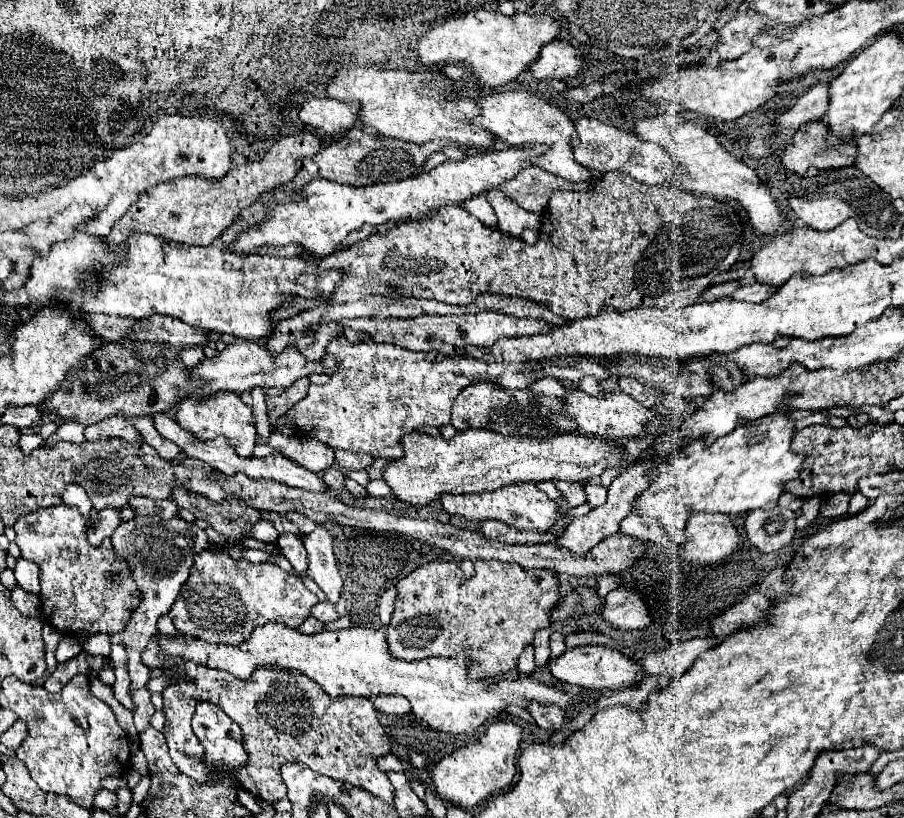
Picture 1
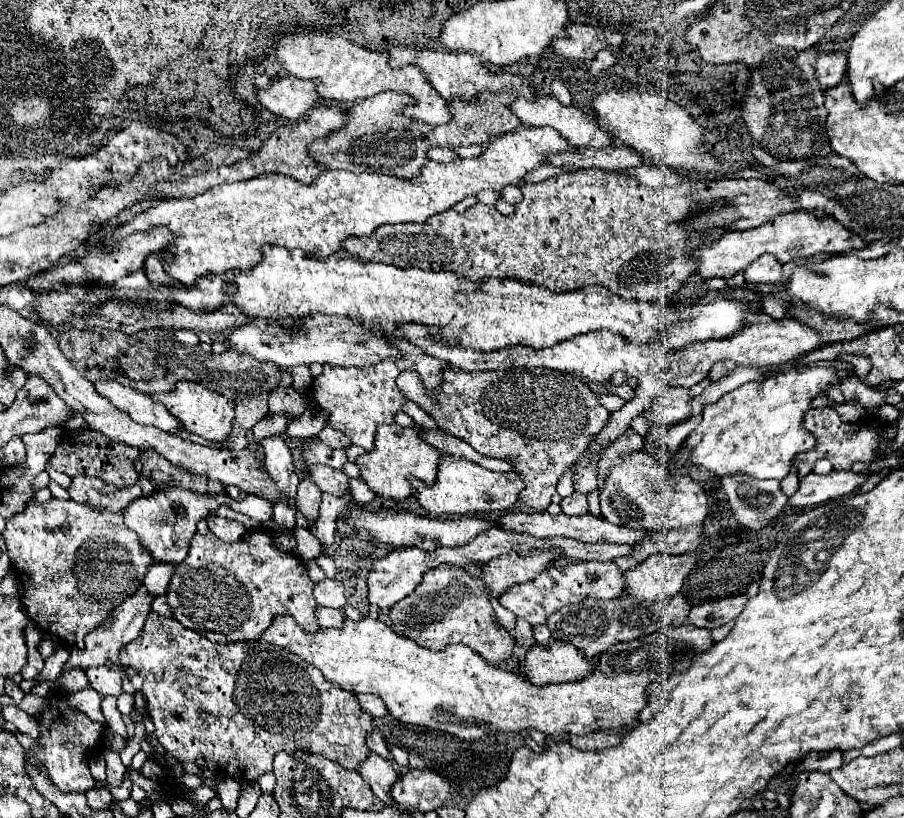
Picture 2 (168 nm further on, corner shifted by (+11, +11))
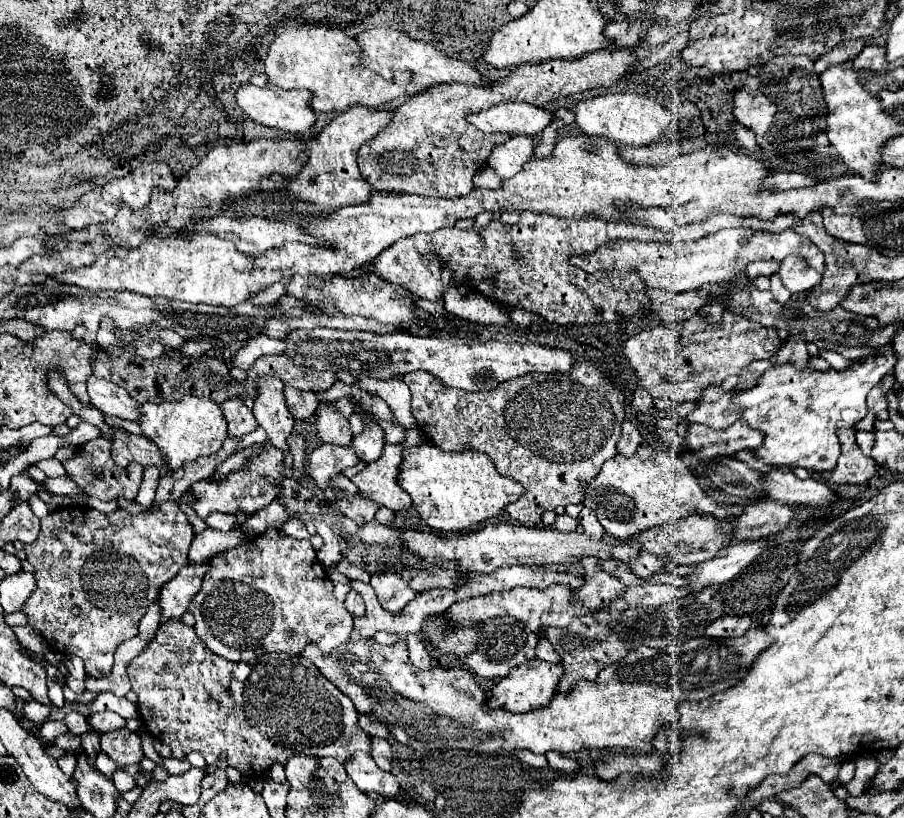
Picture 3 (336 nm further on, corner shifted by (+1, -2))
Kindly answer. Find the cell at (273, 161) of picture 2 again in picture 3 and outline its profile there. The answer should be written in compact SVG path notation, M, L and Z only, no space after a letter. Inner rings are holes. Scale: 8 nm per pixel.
M351 107L345 113L331 119L331 123L315 137L307 151L307 161L299 172L299 177L285 181L277 177L277 185L287 189L287 193L303 203L317 205L319 209L339 209L345 205L357 205L369 201L375 193L401 193L401 191L381 191L369 187L359 173L357 167L357 151L363 143L373 139L381 129L385 129L393 119L393 111L385 109L369 109L369 107Z

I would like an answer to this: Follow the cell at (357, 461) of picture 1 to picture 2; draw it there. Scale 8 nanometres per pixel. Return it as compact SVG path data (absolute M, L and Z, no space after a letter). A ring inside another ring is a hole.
M325 426L325 428L319 432L319 440L321 440L323 444L327 444L329 448L349 448L349 446L351 446L351 440L349 440L343 432L333 430L331 426Z

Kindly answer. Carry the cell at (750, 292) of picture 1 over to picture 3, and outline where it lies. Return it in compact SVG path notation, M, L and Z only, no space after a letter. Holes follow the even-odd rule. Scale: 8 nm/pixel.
M799 255L785 257L777 273L792 294L803 293L821 283L821 273L813 271L813 267L809 267L809 263L805 263L805 259L801 259Z

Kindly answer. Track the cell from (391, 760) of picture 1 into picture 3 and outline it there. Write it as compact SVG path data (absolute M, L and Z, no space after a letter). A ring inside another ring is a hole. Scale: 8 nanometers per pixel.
M371 737L371 757L377 763L377 767L381 767L383 771L391 771L393 753L391 753L391 745L387 743L387 739Z

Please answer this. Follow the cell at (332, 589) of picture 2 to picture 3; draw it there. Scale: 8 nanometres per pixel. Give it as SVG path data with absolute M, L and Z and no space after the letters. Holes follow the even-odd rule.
M355 589L349 591L347 601L345 601L345 607L349 609L349 613L351 613L353 617L361 617L361 615L365 615L365 601L363 601L363 597L361 597Z

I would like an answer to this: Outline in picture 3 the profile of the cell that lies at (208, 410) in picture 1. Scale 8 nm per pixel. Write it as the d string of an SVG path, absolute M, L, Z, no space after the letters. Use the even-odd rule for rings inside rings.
M185 395L179 403L143 403L139 427L143 435L163 451L165 461L173 471L183 467L187 461L195 461L199 455L219 451L227 437L227 423L221 407L205 397L193 395Z

